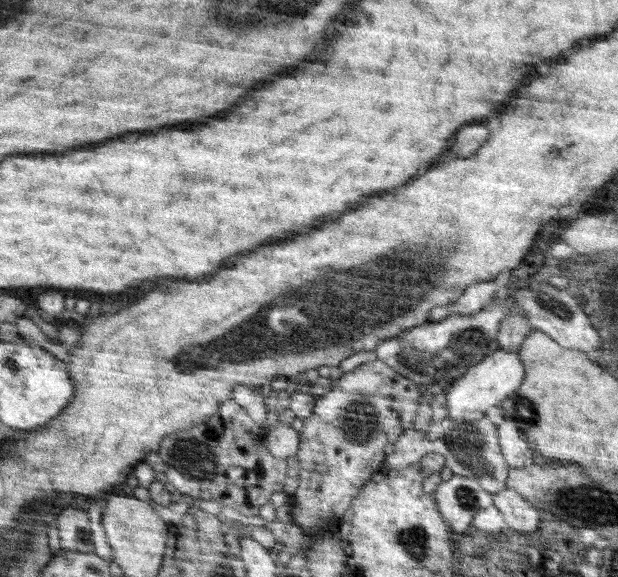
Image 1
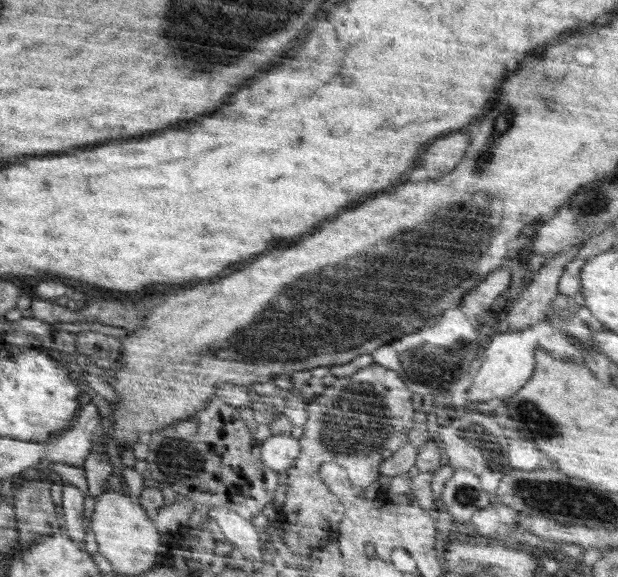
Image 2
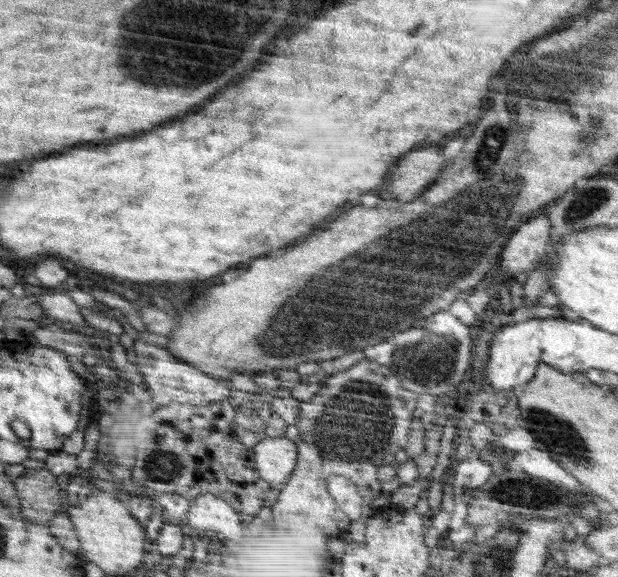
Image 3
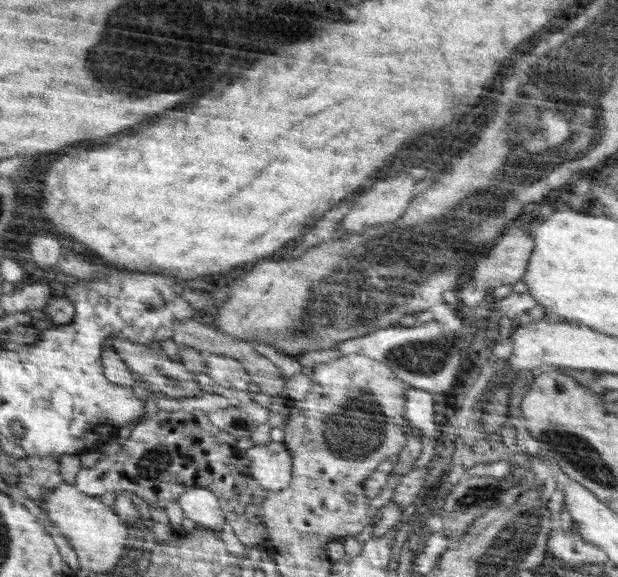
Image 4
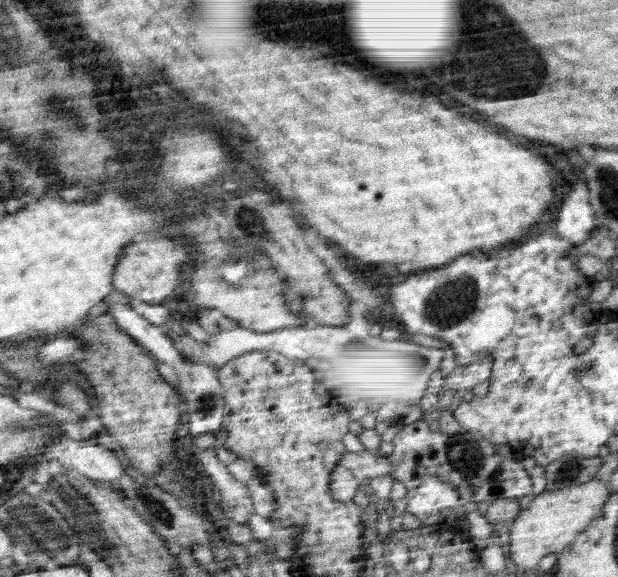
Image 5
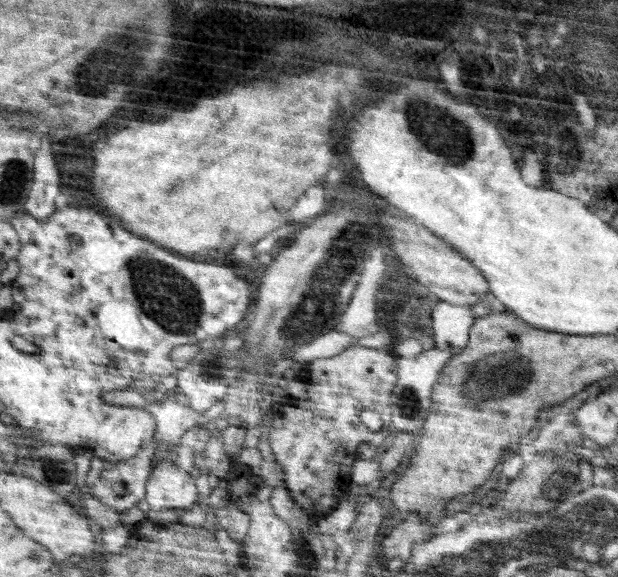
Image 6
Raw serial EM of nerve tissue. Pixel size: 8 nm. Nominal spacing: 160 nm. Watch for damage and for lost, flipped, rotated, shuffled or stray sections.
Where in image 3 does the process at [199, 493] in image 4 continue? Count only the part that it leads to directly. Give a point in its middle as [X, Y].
[208, 513]

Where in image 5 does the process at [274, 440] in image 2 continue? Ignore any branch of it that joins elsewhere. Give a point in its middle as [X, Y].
[351, 469]

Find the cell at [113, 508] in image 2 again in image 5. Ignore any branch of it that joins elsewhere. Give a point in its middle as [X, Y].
[552, 520]

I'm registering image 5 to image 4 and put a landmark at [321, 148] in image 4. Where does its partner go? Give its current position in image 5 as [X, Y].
[296, 148]

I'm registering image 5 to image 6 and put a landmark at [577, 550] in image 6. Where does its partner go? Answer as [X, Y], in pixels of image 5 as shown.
[40, 550]

